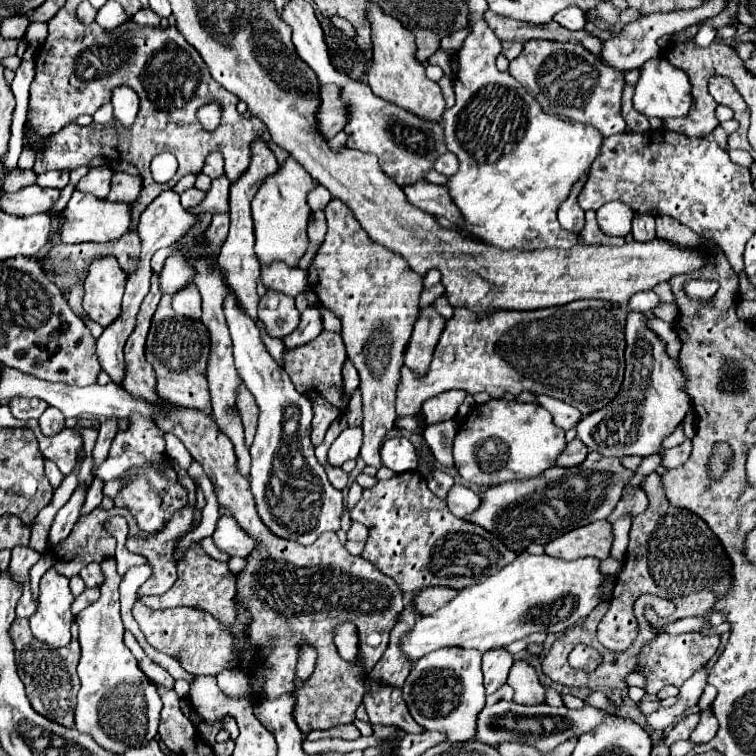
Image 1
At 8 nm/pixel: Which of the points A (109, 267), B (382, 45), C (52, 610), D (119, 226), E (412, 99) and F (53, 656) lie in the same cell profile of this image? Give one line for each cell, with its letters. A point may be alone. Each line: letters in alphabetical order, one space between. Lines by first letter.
A
B E
C
D
F

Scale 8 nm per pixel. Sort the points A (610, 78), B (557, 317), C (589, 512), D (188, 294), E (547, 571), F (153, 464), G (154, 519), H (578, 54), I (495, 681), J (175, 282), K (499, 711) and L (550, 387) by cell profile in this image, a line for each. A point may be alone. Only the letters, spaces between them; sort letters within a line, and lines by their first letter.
A H
B L
C
D
E
F G
I
J
K

